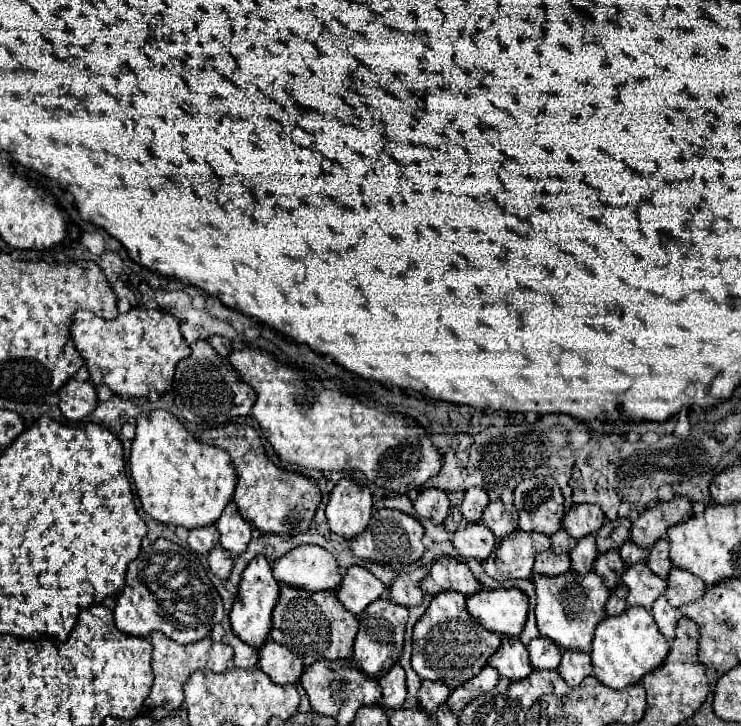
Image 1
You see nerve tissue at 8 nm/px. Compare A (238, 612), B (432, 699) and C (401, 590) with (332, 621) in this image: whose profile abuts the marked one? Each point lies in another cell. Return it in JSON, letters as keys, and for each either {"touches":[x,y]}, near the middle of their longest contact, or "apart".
{"A":{"touches":[273,610]},"B":"apart","C":"apart"}

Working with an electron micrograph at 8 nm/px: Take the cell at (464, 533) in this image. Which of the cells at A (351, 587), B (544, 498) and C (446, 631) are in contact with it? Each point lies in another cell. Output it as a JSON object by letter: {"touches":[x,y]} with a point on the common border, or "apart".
{"A":"apart","B":"apart","C":"apart"}

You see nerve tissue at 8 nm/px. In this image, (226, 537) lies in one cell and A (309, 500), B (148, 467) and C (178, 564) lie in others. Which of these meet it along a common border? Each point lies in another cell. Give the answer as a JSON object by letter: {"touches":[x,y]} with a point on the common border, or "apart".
{"A":{"touches":[241,514]},"B":{"touches":[222,511]},"C":"apart"}

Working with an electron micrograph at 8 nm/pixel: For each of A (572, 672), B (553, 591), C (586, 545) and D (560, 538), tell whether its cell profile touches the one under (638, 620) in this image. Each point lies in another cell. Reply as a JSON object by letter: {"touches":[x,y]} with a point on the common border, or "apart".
{"A":{"touches":[591,663]},"B":{"touches":[594,631]},"C":"apart","D":"apart"}

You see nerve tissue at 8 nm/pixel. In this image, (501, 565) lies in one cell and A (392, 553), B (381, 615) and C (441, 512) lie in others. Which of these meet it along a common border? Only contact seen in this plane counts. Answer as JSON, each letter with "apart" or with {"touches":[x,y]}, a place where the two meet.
{"A":"apart","B":"apart","C":"apart"}

